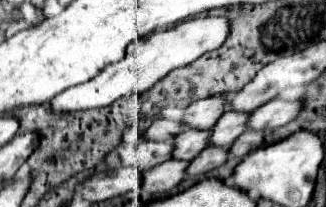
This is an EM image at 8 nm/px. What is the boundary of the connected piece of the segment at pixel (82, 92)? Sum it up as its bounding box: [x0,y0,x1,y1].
[51,16,229,112]

